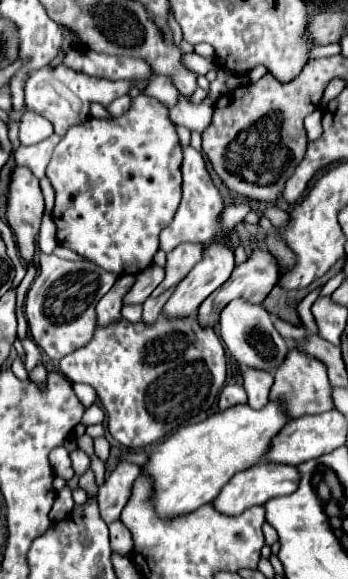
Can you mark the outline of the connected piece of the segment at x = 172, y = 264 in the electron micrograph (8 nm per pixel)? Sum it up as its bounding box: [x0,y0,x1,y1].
[153,244,203,298]

